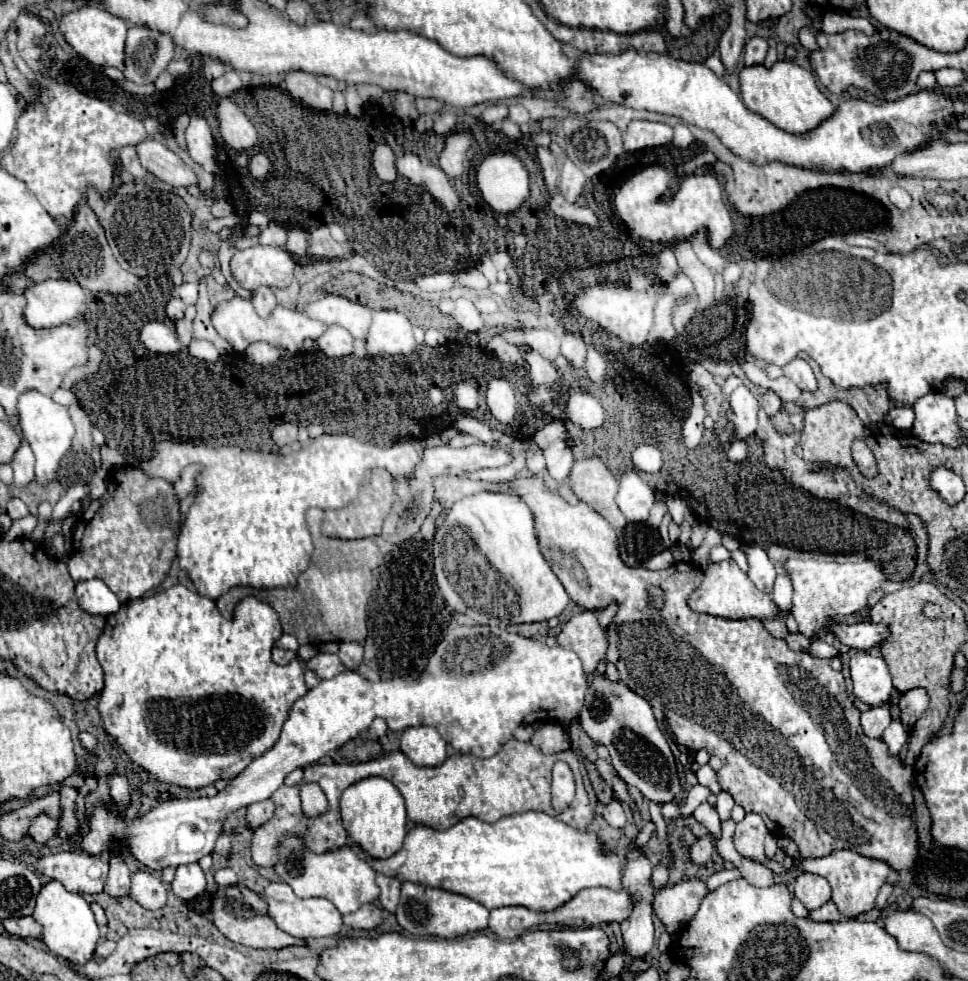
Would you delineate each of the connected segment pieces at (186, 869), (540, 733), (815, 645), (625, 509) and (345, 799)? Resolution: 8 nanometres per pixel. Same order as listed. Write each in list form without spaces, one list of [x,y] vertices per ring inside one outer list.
[[[182,864],[176,868],[176,876],[172,880],[172,892],[178,898],[190,900],[202,894],[204,888],[206,888],[206,878],[198,864]]]
[[[546,724],[544,728],[534,732],[530,742],[538,750],[544,750],[544,754],[562,752],[562,750],[570,748],[570,744],[564,740],[564,732],[566,732],[566,728],[560,726],[560,724]]]
[[[814,640],[810,646],[810,654],[816,658],[830,658],[830,656],[836,656],[836,648],[826,644],[824,640]]]
[[[634,468],[624,470],[618,476],[618,494],[616,504],[626,516],[628,522],[642,522],[648,520],[648,512],[652,504],[656,502],[654,490],[640,478],[640,474]]]
[[[366,778],[348,786],[340,800],[342,822],[350,840],[368,854],[368,858],[384,860],[396,854],[406,836],[406,808],[402,794],[386,778]]]

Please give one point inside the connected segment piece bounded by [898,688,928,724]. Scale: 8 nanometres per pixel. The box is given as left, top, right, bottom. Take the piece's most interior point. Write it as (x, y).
(913, 701)

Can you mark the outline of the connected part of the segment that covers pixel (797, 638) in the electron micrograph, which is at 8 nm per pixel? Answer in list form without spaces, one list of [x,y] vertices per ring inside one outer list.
[[[788,632],[784,640],[788,642],[788,646],[790,646],[792,650],[796,650],[796,652],[808,652],[810,640],[806,640],[802,634],[794,634],[794,632]]]

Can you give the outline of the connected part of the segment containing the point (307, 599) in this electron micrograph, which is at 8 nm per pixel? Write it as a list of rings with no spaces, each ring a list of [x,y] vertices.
[[[312,510],[308,516],[308,528],[316,542],[312,564],[300,574],[298,584],[294,588],[272,588],[272,590],[256,590],[250,586],[238,586],[228,590],[216,600],[218,610],[224,618],[232,618],[234,604],[246,594],[254,594],[256,598],[268,602],[278,616],[282,618],[282,630],[286,634],[296,636],[298,644],[326,644],[326,642],[364,642],[366,638],[366,604],[372,594],[374,572],[382,562],[382,554],[378,546],[370,540],[340,540],[326,538],[320,534],[322,512]]]

